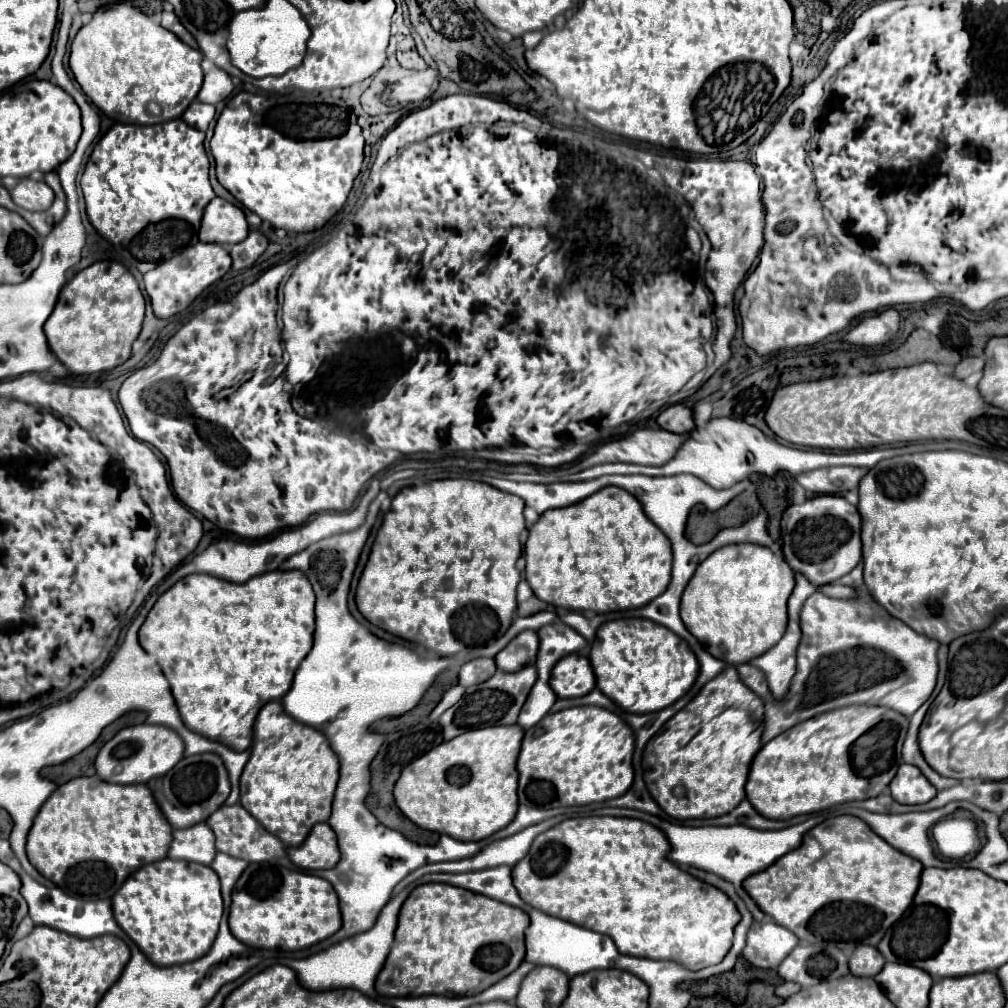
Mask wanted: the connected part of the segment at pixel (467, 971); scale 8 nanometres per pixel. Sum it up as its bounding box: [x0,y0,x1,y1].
[375,883,529,997]

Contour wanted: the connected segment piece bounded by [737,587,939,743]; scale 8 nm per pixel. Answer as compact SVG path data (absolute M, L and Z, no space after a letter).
M865 587L855 589L855 595L849 599L831 599L819 591L815 591L803 605L801 611L801 629L803 629L803 641L799 643L799 655L797 655L797 673L789 685L789 693L783 701L773 701L773 705L783 707L787 715L769 715L769 685L761 669L745 663L739 665L739 675L743 683L755 691L763 703L765 703L765 733L763 743L775 739L777 735L785 733L787 729L833 709L847 707L847 705L883 705L891 707L907 717L911 717L933 693L937 683L937 649L939 643L935 639L929 639L925 635L915 633L911 627L907 627L903 621L891 617L887 609L879 607L869 591Z

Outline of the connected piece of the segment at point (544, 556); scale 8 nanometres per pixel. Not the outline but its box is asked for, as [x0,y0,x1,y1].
[525,487,673,613]

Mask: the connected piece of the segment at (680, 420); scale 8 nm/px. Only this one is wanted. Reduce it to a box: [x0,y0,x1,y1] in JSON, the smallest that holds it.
[657,403,695,433]

